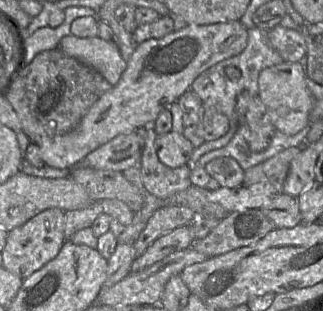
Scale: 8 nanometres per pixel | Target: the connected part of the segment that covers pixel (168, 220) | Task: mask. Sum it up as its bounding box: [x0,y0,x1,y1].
[133,206,196,259]

